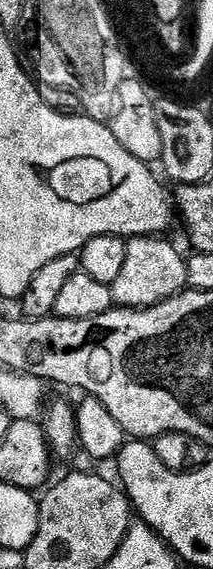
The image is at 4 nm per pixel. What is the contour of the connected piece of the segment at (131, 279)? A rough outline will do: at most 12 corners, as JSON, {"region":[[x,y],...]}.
{"region":[[135,235],[111,284],[119,307],[159,305],[189,287],[168,238]]}

